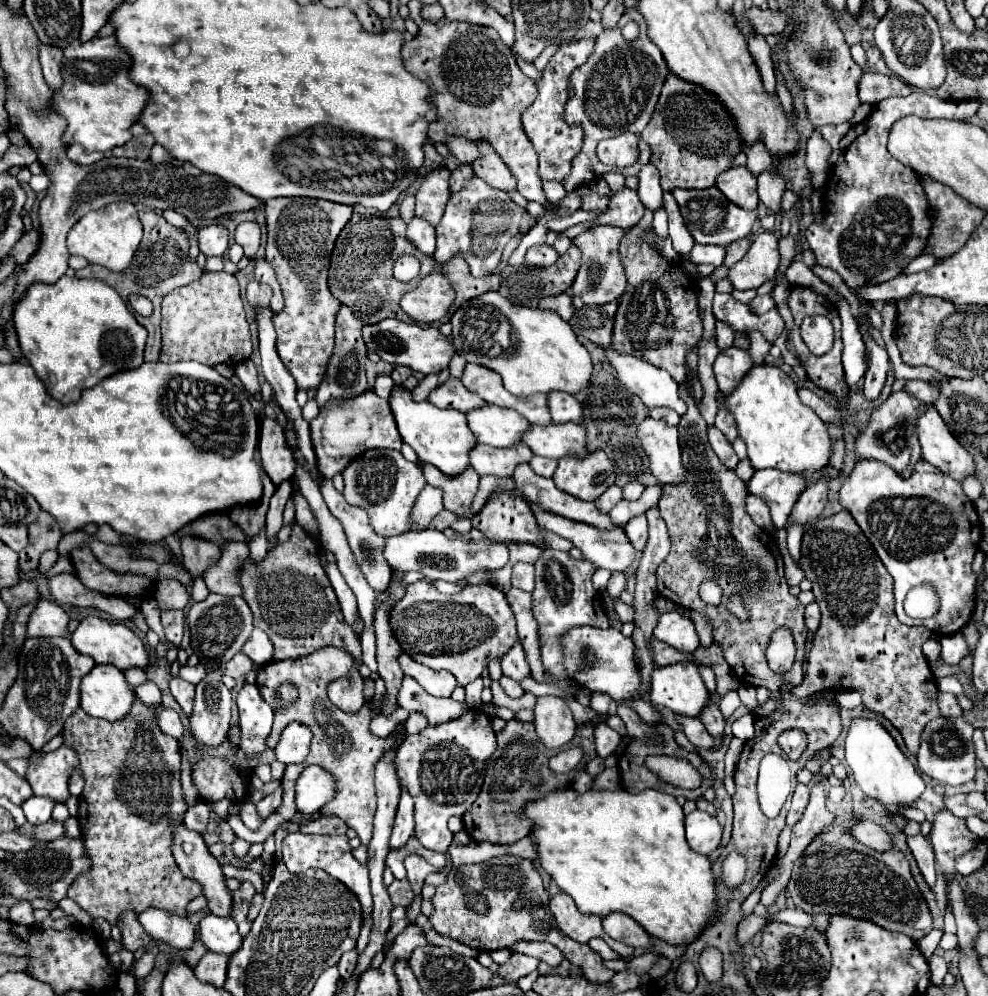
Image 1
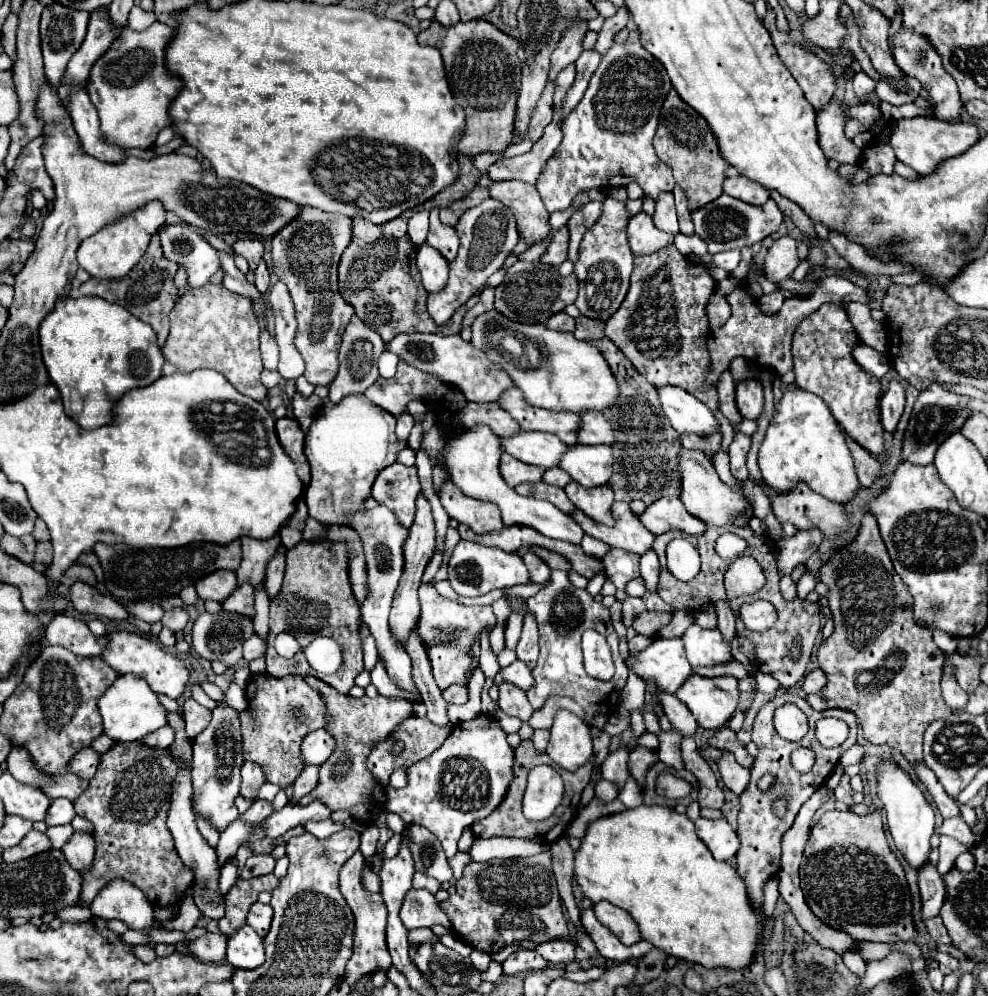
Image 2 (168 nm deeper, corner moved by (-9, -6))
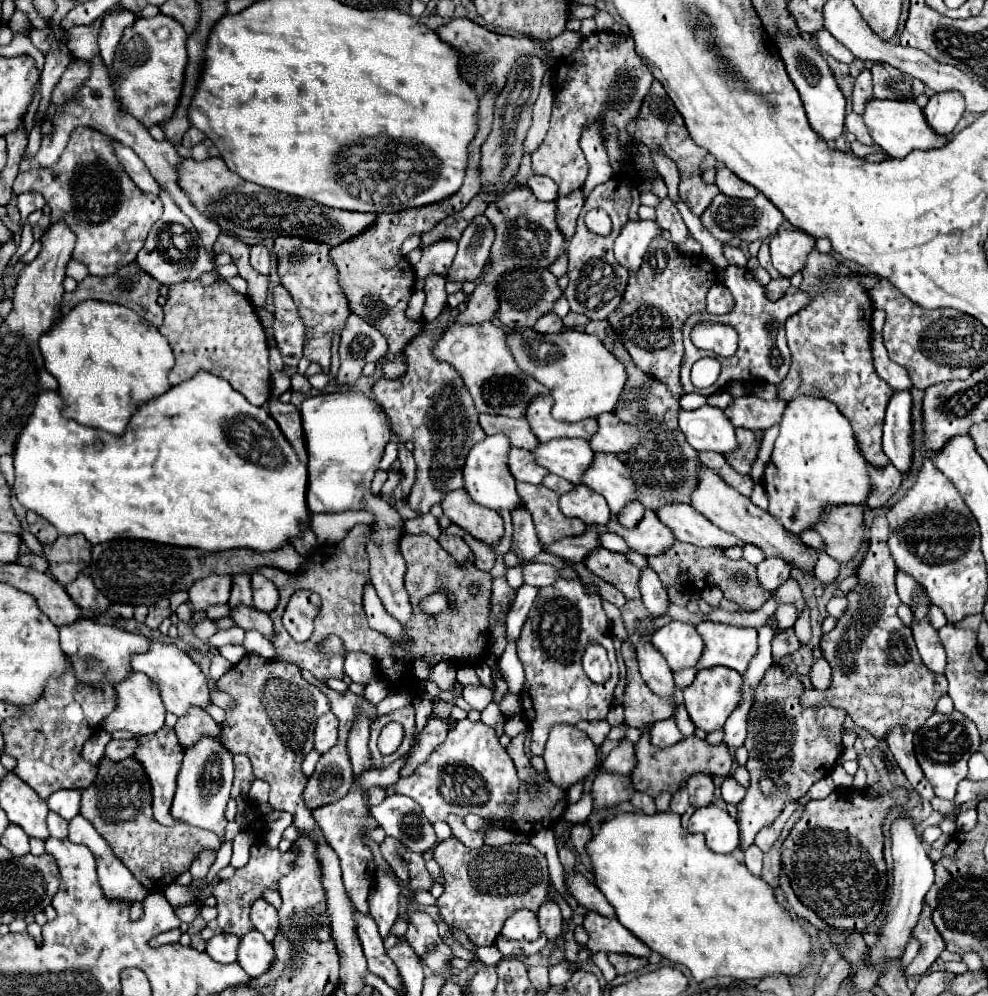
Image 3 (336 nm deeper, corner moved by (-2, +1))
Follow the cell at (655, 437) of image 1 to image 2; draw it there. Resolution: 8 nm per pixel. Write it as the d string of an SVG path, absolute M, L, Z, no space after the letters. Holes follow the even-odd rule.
M680 447L678 451L678 473L680 473L680 501L686 505L686 509L694 515L700 517L702 521L706 521L708 525L726 525L726 523L748 523L746 513L744 513L744 505L742 503L742 495L738 495L736 491L730 491L730 487L726 487L718 473L714 471L714 465L706 459L706 455L702 451L694 451L694 449L684 449Z

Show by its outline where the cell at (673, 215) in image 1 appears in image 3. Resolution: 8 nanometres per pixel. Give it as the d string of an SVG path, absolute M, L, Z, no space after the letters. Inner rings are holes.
M651 150L651 160L655 164L655 170L661 174L661 178L665 180L667 188L669 188L669 198L673 202L679 200L679 194L677 194L677 184L679 184L679 168L677 164L665 156L665 152L657 152L657 150Z

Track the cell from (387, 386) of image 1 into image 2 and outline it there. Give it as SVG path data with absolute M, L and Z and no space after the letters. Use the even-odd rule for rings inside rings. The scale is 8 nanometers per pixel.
M406 409L406 411L402 411L402 413L398 415L396 435L398 435L400 439L408 439L408 435L410 435L410 431L412 431L412 425L414 425L414 419L412 419L410 411L408 411L408 409Z

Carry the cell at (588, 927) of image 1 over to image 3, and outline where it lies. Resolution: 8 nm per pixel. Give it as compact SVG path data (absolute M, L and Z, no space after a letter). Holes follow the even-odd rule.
M591 912L585 916L583 928L589 934L587 948L591 952L599 952L599 950L607 954L619 952L619 954L631 954L637 958L649 958L651 954L647 944L643 944L635 934L623 928L615 916L607 918L603 914Z

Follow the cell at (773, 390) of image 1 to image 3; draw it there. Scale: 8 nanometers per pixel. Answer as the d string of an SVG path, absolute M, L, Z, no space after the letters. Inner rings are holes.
M799 396L795 402L787 404L787 410L781 420L779 438L775 440L771 460L765 466L763 484L769 496L769 514L779 518L783 526L797 536L803 530L815 528L815 524L819 522L827 506L865 504L873 488L873 480L867 472L867 460L851 430L851 422L837 410L833 402L823 398L809 398L809 396L805 398Z

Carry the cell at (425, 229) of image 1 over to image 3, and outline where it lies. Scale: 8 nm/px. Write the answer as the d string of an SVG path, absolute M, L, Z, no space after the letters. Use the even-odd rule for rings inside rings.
M427 276L425 280L425 294L427 302L423 308L425 322L433 322L441 316L447 306L447 292L445 292L445 278L441 276Z

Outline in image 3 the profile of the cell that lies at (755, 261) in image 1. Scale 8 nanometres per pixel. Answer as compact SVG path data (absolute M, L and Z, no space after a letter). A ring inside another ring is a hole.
M797 230L777 232L771 238L769 246L771 246L773 266L779 270L781 276L791 278L793 274L803 270L807 256L815 248L815 238Z

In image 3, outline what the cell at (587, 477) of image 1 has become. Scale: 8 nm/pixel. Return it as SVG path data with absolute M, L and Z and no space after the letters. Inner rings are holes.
M575 486L571 492L563 494L559 508L565 516L579 518L585 524L605 526L609 522L607 502L589 486Z

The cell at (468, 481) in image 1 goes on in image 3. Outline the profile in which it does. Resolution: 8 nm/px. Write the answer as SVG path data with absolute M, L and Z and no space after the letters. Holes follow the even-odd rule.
M467 490L449 492L441 502L441 508L453 524L481 542L499 544L503 538L503 518L495 510L475 504Z

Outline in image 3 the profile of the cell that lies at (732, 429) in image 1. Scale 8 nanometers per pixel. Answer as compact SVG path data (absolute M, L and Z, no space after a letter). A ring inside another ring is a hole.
M717 392L717 394L713 394L713 396L707 398L707 404L709 406L721 408L721 410L725 410L727 404L731 404L731 402L733 402L733 396L731 394L723 394L723 392Z

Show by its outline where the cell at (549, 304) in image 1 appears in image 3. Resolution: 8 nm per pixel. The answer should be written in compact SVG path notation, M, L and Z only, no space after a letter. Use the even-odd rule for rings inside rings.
M549 312L547 316L541 316L541 318L535 322L533 328L535 328L539 334L559 334L559 332L563 330L563 322L561 322L561 318L559 318L557 314Z

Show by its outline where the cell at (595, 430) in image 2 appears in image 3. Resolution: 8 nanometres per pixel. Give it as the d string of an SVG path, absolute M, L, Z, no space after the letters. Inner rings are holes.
M603 414L597 418L599 432L589 440L595 452L625 454L639 446L639 430L621 422L615 414Z

